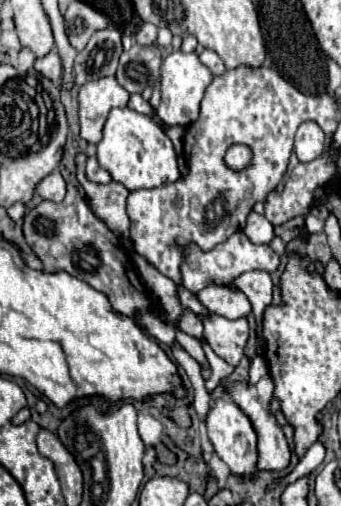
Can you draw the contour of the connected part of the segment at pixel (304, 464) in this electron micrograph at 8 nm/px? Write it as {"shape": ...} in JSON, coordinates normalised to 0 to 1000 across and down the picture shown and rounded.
{"shape":[[[924,874],[924,877],[894,893],[894,901],[889,901],[889,905],[883,905],[883,913],[871,917],[871,925],[865,925],[859,933],[836,937],[836,941],[830,941],[830,949],[853,957],[853,953],[865,953],[865,949],[877,949],[877,945],[900,941],[906,933],[918,933],[918,929],[947,913],[947,905],[953,905],[953,885],[947,885],[947,877],[941,877],[941,874]]]}

